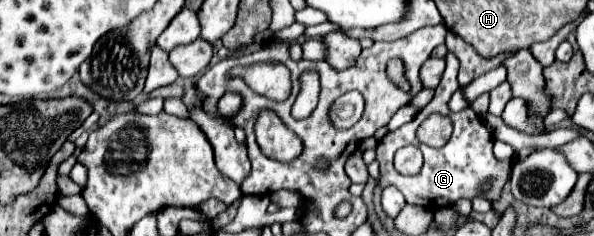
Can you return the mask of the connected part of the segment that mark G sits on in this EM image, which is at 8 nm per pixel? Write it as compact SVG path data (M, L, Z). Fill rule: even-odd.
M448 51L446 55L446 71L442 75L442 81L440 85L436 87L436 93L434 93L434 99L418 111L418 115L402 125L400 129L396 131L390 131L376 147L376 157L380 161L380 177L378 177L378 185L384 189L384 187L390 187L394 185L404 197L406 197L406 203L414 205L414 203L456 203L458 199L462 197L468 197L468 199L474 199L474 197L480 197L490 201L490 203L496 202L500 198L500 191L502 191L502 185L506 183L508 179L508 171L510 171L510 161L496 161L496 157L492 155L492 145L494 145L494 139L492 135L488 133L488 129L482 125L482 121L478 119L478 115L472 111L472 109L464 109L460 113L452 113L448 109L448 99L452 97L452 91L456 91L458 87L458 81L456 81L456 75L458 75L458 57L454 57L454 53ZM432 113L440 113L440 115L446 115L454 121L454 133L450 137L450 141L440 147L440 149L432 149L432 147L426 147L424 143L418 141L416 137L416 129L420 127L420 123L430 117ZM406 145L416 145L422 149L424 153L424 165L420 169L418 175L402 175L394 169L392 165L392 159L394 159L394 153L400 149L400 147L406 147ZM485 182L491 183L491 189L488 191L482 191L481 185Z

